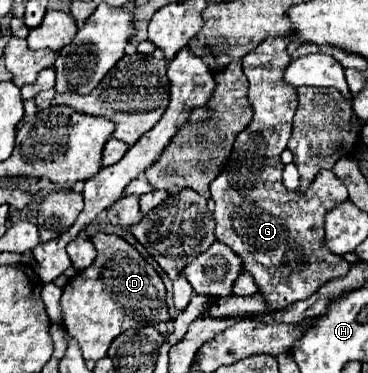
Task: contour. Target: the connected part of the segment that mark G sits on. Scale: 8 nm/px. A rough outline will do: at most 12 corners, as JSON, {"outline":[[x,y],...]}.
{"outline":[[283,37],[241,59],[255,111],[211,183],[217,241],[281,311],[349,271],[323,261],[333,171],[281,183],[297,89]]}

